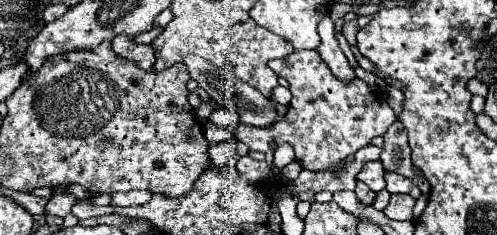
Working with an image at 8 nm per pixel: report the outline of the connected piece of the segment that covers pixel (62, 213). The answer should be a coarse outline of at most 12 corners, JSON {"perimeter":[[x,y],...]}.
{"perimeter":[[70,193],[52,195],[44,215],[66,217],[76,197]]}

